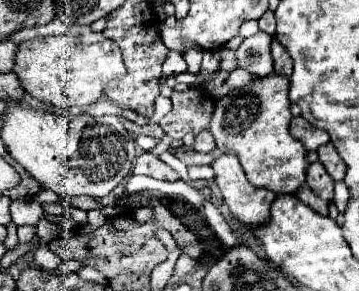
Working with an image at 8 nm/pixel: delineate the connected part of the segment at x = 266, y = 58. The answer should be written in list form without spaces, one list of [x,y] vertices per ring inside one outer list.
[[[259,31],[253,37],[243,39],[237,53],[237,67],[249,71],[253,77],[265,77],[273,73],[271,59],[271,35]]]

